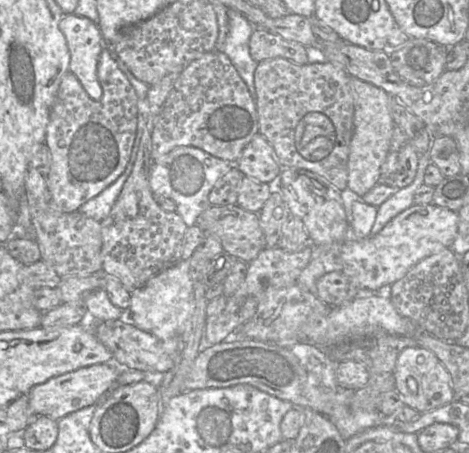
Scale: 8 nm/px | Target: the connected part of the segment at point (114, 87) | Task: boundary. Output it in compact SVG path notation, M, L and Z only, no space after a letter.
M103 48L100 54L97 77L103 91L98 101L93 100L77 77L67 71L61 80L50 111L44 142L50 154L47 187L52 209L62 213L78 210L84 203L112 184L125 171L136 139L140 101L133 86L119 69L108 49Z

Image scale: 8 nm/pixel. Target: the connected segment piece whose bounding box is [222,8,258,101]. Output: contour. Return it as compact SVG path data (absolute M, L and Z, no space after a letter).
M227 8L227 16L229 30L222 52L230 59L256 101L254 72L258 62L251 57L249 49L249 40L255 26L236 10Z

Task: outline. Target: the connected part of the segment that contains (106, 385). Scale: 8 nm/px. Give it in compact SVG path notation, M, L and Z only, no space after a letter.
M112 363L95 364L55 376L35 385L29 393L29 410L35 416L59 420L66 415L93 405L115 383L121 368Z

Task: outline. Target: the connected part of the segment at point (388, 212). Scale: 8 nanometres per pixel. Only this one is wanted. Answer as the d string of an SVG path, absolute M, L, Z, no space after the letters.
M429 152L419 155L418 168L413 182L399 189L377 208L377 216L370 236L379 233L388 222L414 205L415 192L424 184L425 171L430 163Z

